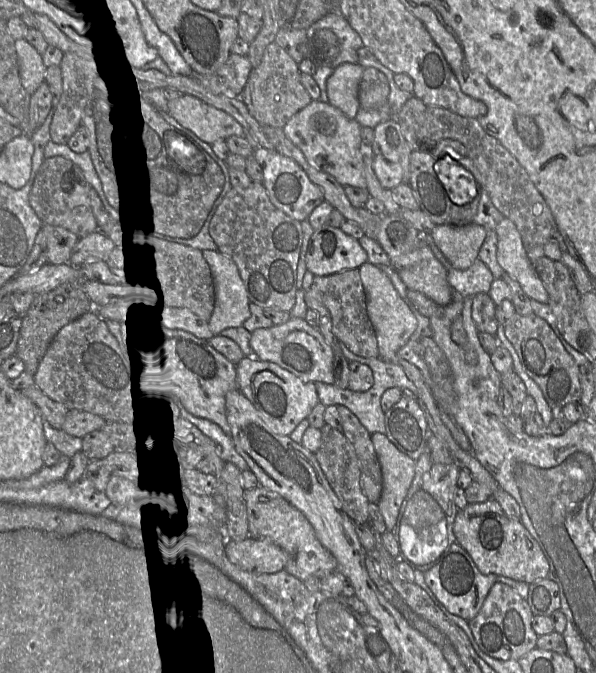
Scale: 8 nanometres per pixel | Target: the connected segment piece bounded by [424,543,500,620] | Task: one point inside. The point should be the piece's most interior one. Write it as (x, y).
(455, 580)

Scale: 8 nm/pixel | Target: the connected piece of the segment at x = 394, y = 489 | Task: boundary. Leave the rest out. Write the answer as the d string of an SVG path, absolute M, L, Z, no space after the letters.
M374 433L371 439L382 469L383 490L378 502L384 517L387 531L392 532L396 525L401 505L405 500L416 472L416 461L401 452L383 433Z

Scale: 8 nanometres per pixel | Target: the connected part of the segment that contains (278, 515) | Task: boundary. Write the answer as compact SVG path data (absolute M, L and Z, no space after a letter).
M264 487L244 490L249 537L268 540L282 548L288 561L284 570L304 581L310 576L319 579L337 570L335 557L319 542L313 527L302 512L279 494Z

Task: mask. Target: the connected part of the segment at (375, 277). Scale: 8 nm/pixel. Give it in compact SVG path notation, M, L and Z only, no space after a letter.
M366 262L359 268L361 281L366 295L367 313L374 327L379 358L393 362L418 327L418 320L410 305L399 295L389 276L379 267Z

